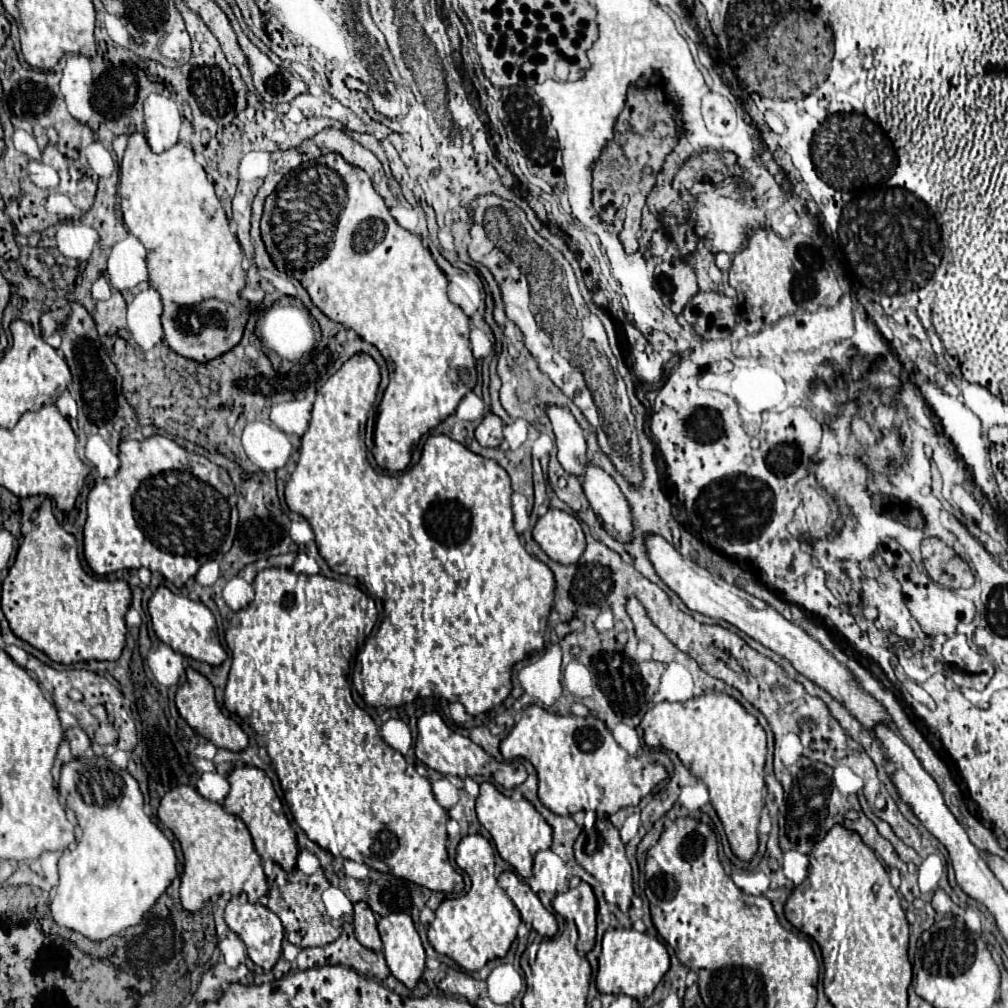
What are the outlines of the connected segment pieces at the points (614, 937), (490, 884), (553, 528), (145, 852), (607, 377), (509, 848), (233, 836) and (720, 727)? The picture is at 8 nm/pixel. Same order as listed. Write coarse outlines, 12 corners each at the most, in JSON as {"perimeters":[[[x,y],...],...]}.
{"perimeters":[[[608,929],[600,993],[644,999],[670,967],[662,941]],[[482,835],[460,841],[472,881],[428,927],[436,953],[480,971],[508,953],[520,913]],[[554,507],[532,535],[562,565],[586,547],[578,519]],[[70,759],[58,789],[82,839],[58,861],[62,927],[102,941],[176,877],[138,781]],[[474,199],[494,275],[540,371],[634,489],[642,449],[600,319],[514,201]],[[480,785],[478,821],[500,857],[530,877],[552,829],[526,799]],[[190,785],[158,817],[184,853],[180,901],[268,893],[240,817]],[[732,697],[656,703],[640,727],[674,751],[750,861],[766,733]]]}

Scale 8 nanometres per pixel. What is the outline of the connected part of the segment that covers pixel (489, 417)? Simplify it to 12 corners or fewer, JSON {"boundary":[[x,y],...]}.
{"boundary":[[486,413],[476,427],[476,439],[482,447],[502,443],[502,421]]}

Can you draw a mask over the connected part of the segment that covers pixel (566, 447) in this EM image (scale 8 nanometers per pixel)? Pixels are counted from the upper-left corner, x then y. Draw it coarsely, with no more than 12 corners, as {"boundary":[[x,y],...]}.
{"boundary":[[546,405],[558,461],[580,477],[584,431],[566,407]]}

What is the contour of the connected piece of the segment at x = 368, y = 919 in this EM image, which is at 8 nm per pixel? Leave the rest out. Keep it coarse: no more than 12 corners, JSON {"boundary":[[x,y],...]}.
{"boundary":[[354,905],[354,935],[368,949],[382,949],[372,909]]}

